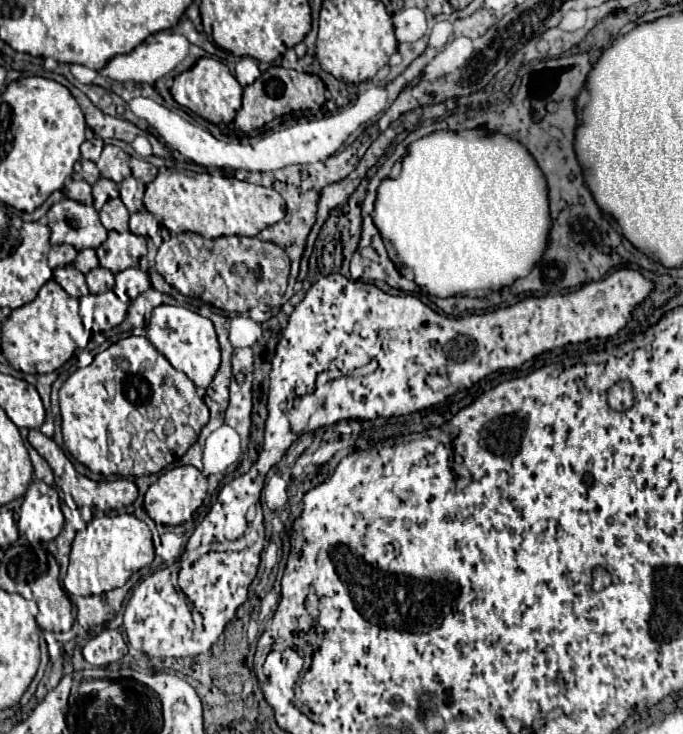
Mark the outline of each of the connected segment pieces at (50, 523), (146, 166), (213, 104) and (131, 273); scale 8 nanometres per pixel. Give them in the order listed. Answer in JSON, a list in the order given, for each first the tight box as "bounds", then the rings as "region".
[{"bounds":[19,481,63,543],"region":[[[43,481],[33,483],[19,511],[19,531],[29,539],[29,543],[51,541],[63,529],[63,513],[59,505],[59,495],[53,487]]]},{"bounds":[129,157,157,183],"region":[[[133,157],[129,161],[129,167],[133,171],[133,177],[137,177],[143,183],[151,183],[157,177],[157,167],[153,167],[149,161],[145,161],[141,157]]]},{"bounds":[171,57,241,123],"region":[[[201,57],[191,69],[183,71],[181,75],[175,77],[171,95],[173,99],[181,105],[187,107],[189,111],[197,113],[199,117],[211,121],[211,123],[231,123],[241,109],[241,85],[237,79],[231,75],[227,65],[213,57]]]},{"bounds":[113,267,151,303],"region":[[[131,267],[131,269],[125,269],[125,271],[115,275],[113,291],[121,301],[131,303],[137,295],[147,291],[149,287],[151,287],[149,275],[139,271],[137,267]]]}]

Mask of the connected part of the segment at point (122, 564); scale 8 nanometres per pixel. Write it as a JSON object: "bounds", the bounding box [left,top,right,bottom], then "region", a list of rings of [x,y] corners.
{"bounds":[65,514,153,595],"region":[[[133,514],[93,517],[83,531],[75,535],[65,589],[69,595],[101,595],[127,583],[127,579],[153,561],[153,541],[147,523]]]}

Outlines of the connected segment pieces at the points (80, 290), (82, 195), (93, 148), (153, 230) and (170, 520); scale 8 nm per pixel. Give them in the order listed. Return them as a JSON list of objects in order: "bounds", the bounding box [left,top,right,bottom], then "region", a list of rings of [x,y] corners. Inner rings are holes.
[{"bounds":[53,265,89,297],"region":[[[73,265],[61,267],[53,271],[53,279],[71,295],[71,297],[85,297],[89,295],[87,283],[85,283],[85,275],[81,271],[77,271]]]},{"bounds":[65,181,93,205],"region":[[[69,181],[65,187],[65,193],[69,199],[79,201],[83,205],[93,205],[93,197],[91,197],[91,185],[85,181]]]},{"bounds":[81,141,101,161],"region":[[[85,141],[81,145],[81,157],[83,159],[89,159],[89,161],[97,161],[101,155],[101,143],[91,143],[91,141]]]},{"bounds":[129,211,160,237],"region":[[[139,211],[139,213],[130,215],[129,229],[130,231],[133,231],[135,235],[153,237],[159,233],[160,224],[151,213],[147,213],[147,211]]]},{"bounds":[144,465,207,525],"region":[[[193,465],[175,467],[167,473],[163,473],[147,491],[144,496],[144,508],[149,517],[159,525],[183,525],[193,519],[193,513],[199,509],[207,495],[207,477],[195,469]]]}]

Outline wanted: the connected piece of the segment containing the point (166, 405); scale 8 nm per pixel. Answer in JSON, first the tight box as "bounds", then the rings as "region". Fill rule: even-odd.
{"bounds":[59,337,209,477],"region":[[[127,337],[127,339],[121,339],[117,341],[115,345],[111,345],[109,349],[105,349],[103,353],[95,355],[93,363],[89,367],[83,367],[83,369],[77,369],[65,383],[63,387],[59,389],[59,403],[61,403],[61,429],[63,429],[63,443],[67,447],[67,451],[79,461],[83,463],[89,471],[93,473],[99,473],[99,475],[121,475],[121,477],[141,477],[141,475],[151,475],[151,473],[159,473],[163,467],[171,465],[173,461],[181,459],[187,449],[197,441],[203,425],[209,421],[209,409],[207,405],[203,403],[203,399],[197,395],[197,389],[195,385],[185,377],[185,373],[173,369],[173,365],[145,339],[145,337]],[[149,411],[157,411],[155,417],[149,417]]]}

